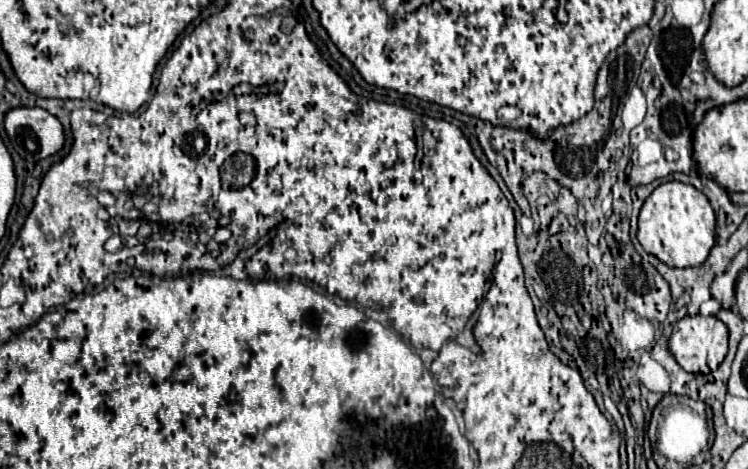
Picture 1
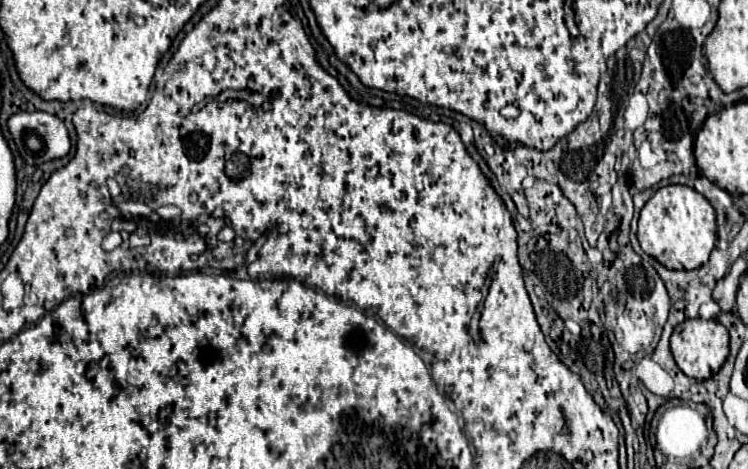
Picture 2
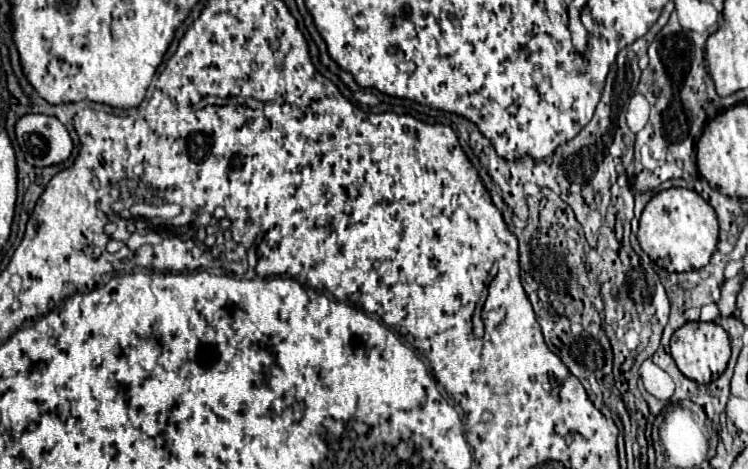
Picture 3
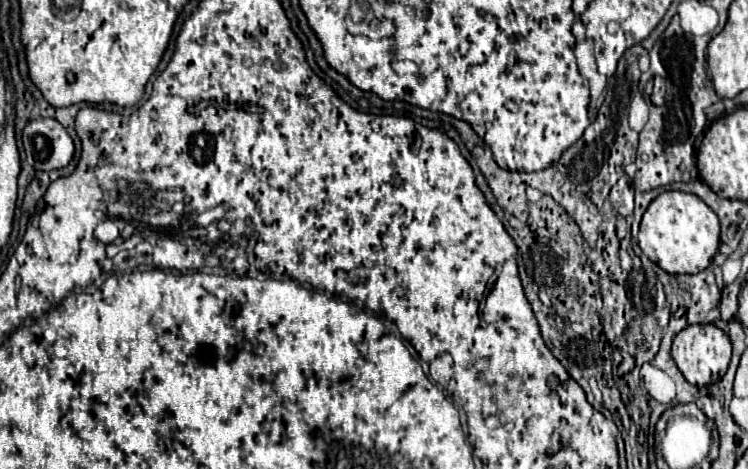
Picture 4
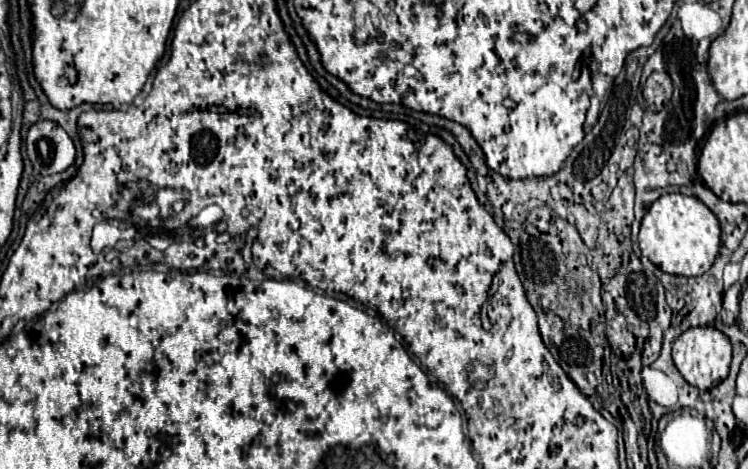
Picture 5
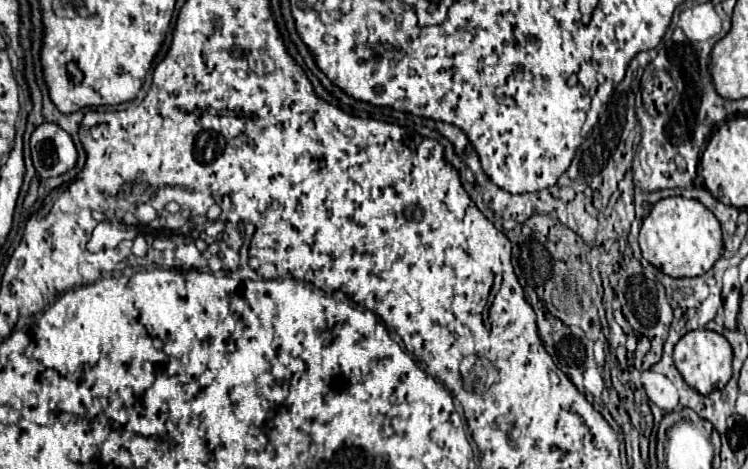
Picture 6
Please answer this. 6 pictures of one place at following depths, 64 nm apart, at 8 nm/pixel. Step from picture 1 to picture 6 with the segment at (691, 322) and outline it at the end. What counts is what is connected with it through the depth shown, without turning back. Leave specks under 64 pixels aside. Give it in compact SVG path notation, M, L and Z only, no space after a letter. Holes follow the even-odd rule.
M698 328L684 334L674 346L674 364L682 378L700 394L710 394L716 388L722 388L732 376L732 348L728 340L712 330Z

